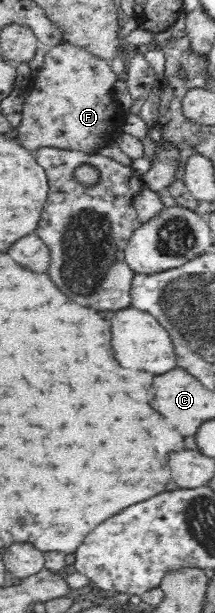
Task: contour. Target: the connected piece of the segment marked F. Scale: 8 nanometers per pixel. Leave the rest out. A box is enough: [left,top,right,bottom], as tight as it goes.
[17,41,126,155]

